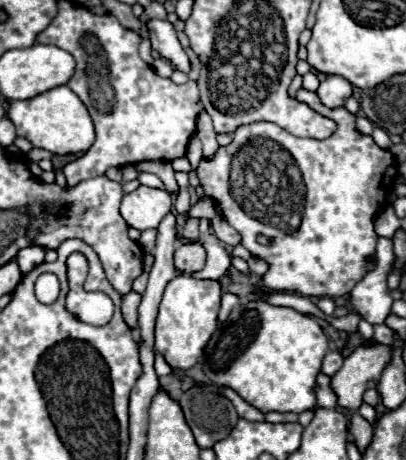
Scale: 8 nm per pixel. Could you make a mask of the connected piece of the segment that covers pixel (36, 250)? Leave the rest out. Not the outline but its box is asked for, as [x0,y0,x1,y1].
[17,244,45,274]

